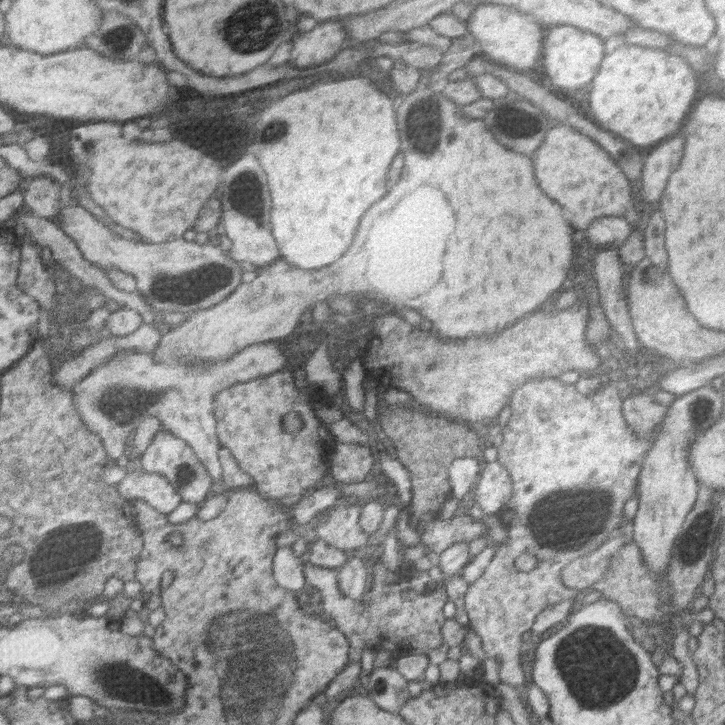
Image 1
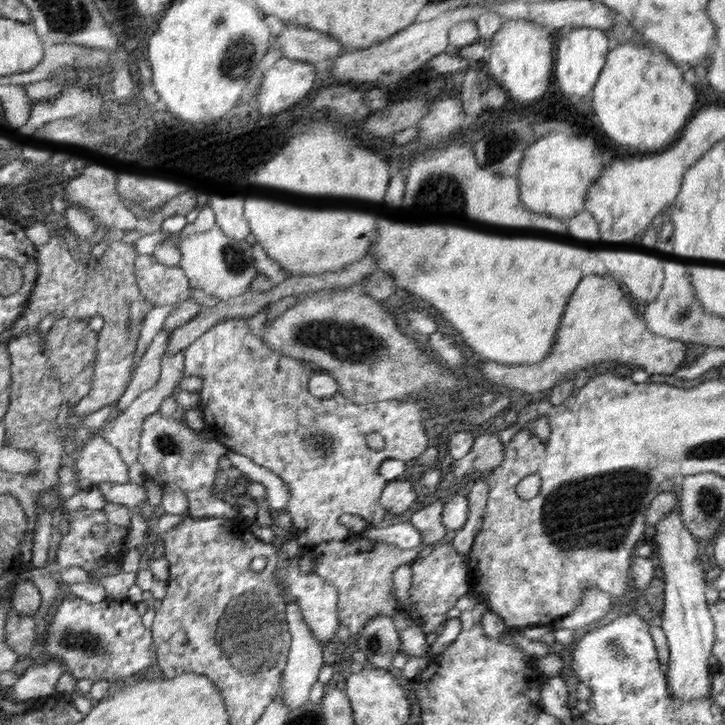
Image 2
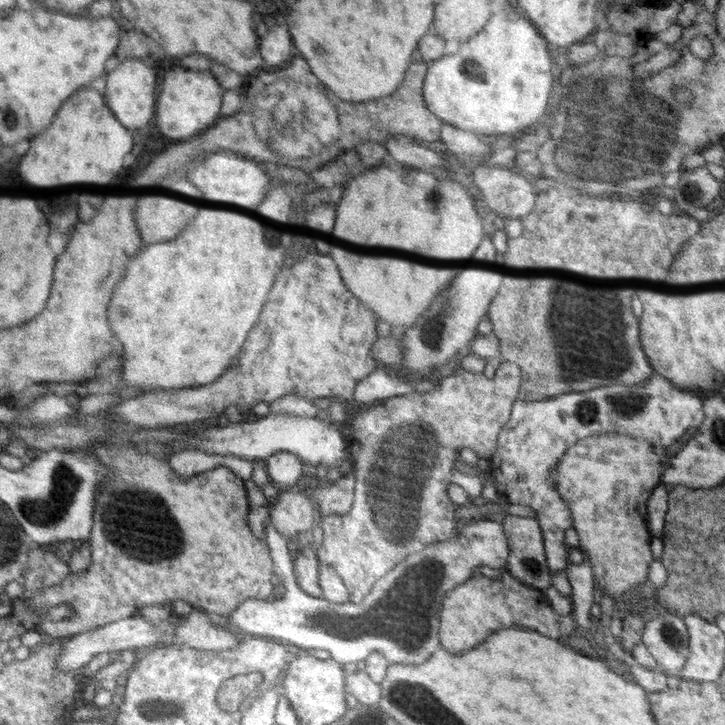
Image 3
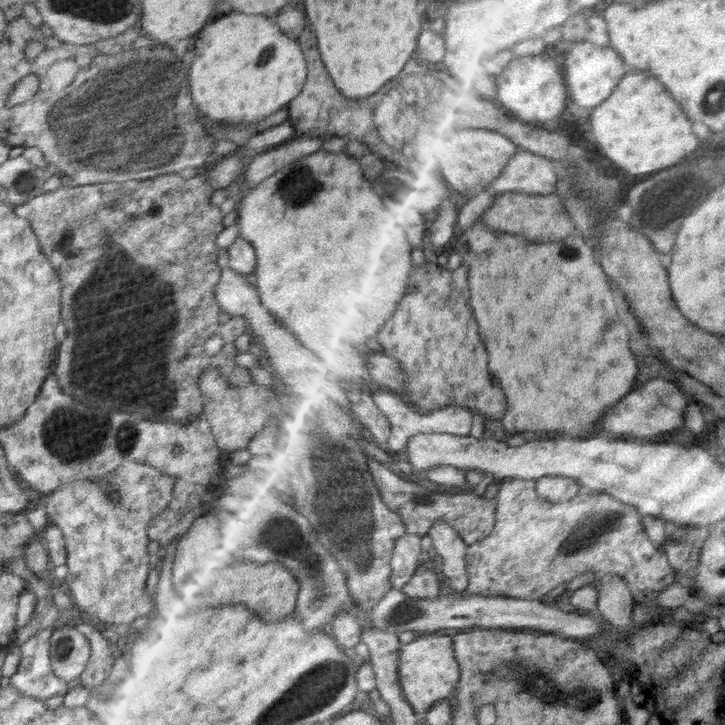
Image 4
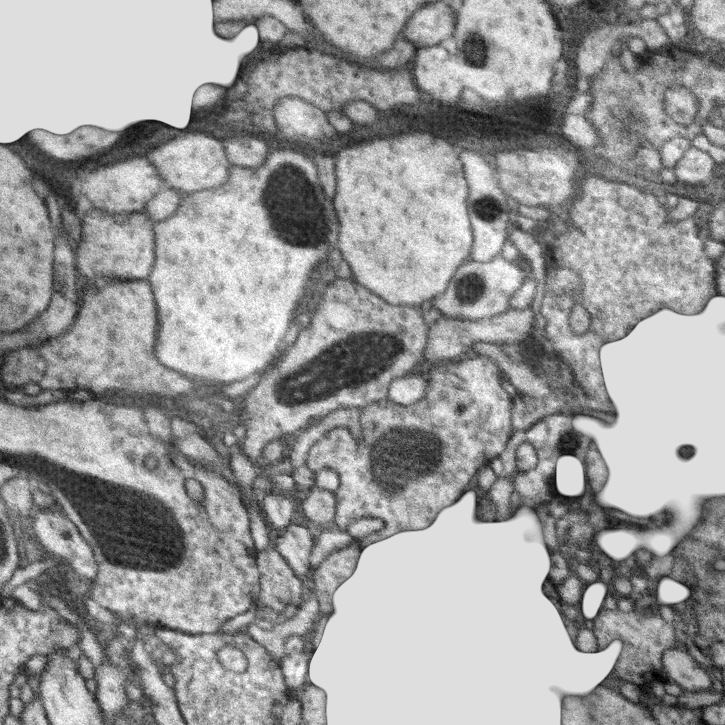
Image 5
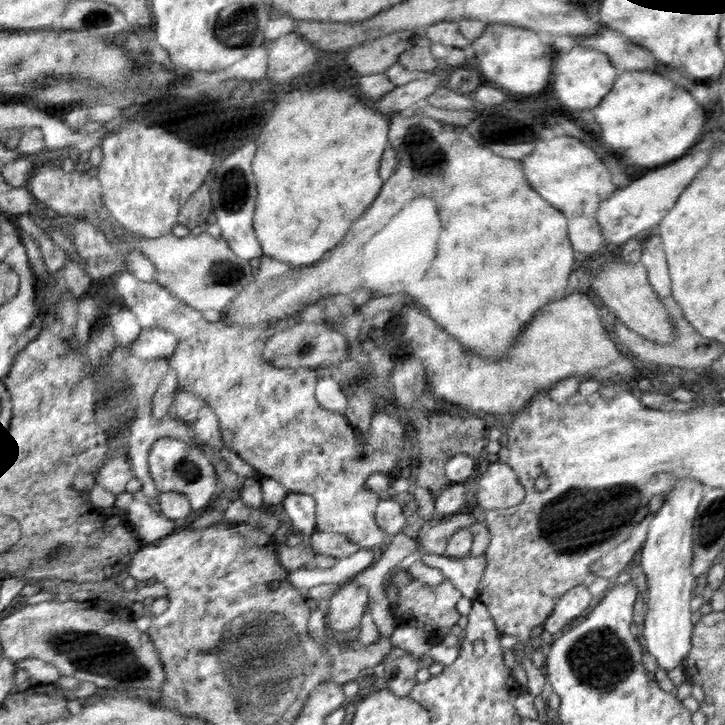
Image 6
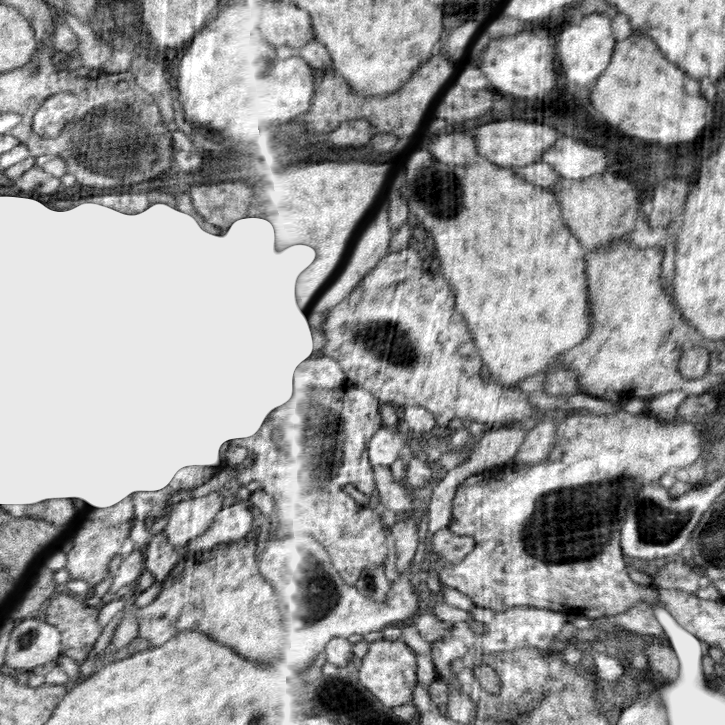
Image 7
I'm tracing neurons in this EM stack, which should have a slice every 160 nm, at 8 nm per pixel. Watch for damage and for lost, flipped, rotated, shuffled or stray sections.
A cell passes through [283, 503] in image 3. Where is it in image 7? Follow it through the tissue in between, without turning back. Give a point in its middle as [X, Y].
[393, 496]

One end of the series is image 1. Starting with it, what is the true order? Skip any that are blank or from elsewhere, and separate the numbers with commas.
1, 6, 2, 5, 7, 3, 4

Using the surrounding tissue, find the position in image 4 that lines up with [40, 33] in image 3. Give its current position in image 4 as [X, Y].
[682, 10]

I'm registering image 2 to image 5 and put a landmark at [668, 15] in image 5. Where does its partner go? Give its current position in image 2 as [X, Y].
[45, 48]

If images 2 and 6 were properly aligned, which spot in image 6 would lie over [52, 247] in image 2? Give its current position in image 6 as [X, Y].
[44, 250]

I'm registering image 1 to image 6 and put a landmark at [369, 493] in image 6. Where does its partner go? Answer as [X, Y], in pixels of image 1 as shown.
[363, 493]

